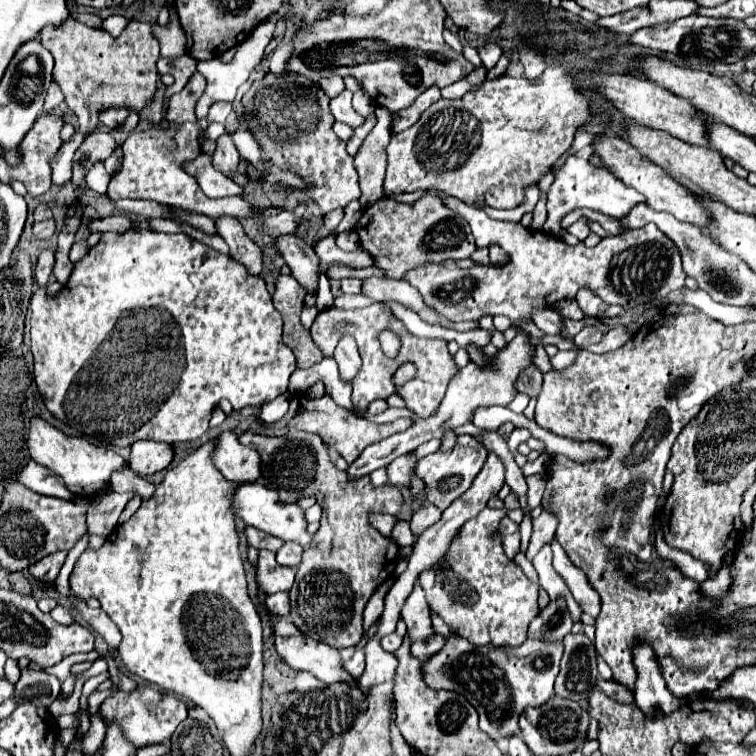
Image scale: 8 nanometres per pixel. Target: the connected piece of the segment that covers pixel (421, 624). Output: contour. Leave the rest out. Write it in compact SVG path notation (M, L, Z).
M419 580L415 582L411 596L407 598L407 602L401 610L401 616L407 624L411 640L425 640L425 636L429 636L429 632L433 630L431 610L429 610L429 604L425 600L425 592L423 592Z

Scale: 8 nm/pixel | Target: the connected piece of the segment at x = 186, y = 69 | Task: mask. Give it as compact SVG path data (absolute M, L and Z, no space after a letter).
M185 54L185 56L175 58L175 60L159 58L157 68L159 68L159 74L173 74L175 76L175 84L169 88L169 92L177 94L177 92L181 92L185 88L185 84L193 76L193 72L197 68L197 62L189 54Z

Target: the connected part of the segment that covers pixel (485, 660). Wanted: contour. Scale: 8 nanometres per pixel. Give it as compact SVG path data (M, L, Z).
M451 634L437 654L421 662L421 672L431 690L451 690L465 696L479 714L479 728L493 740L501 740L517 732L517 716L527 706L541 706L551 698L561 656L561 642L527 640L517 648L495 648L475 646L469 640Z

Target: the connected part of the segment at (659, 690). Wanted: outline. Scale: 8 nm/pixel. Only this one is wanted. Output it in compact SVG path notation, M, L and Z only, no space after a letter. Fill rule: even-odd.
M637 644L633 649L633 664L637 668L635 700L639 708L649 714L669 714L683 704L683 700L669 692L663 674L659 672L659 662L649 644Z

